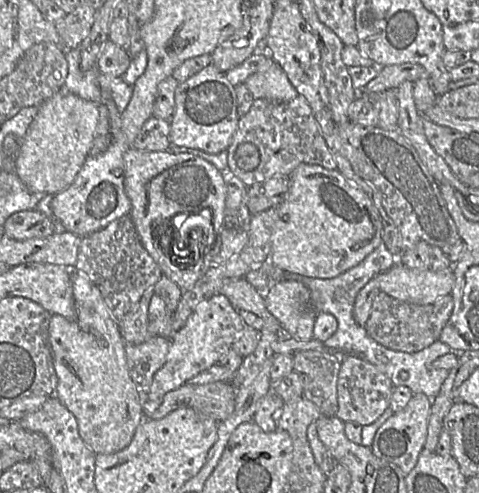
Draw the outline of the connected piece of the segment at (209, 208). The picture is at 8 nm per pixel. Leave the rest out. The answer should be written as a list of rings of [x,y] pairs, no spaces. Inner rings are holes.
[[[134,147],[124,153],[124,164],[124,189],[132,204],[129,215],[142,245],[163,275],[184,292],[188,291],[213,266],[213,259],[221,247],[221,232],[227,229],[224,226],[227,187],[223,173],[212,163],[193,154],[141,151]],[[181,226],[187,226],[188,236],[185,238],[215,238],[210,251],[200,249],[199,261],[186,270],[180,269],[167,257],[169,245],[178,238]]]

